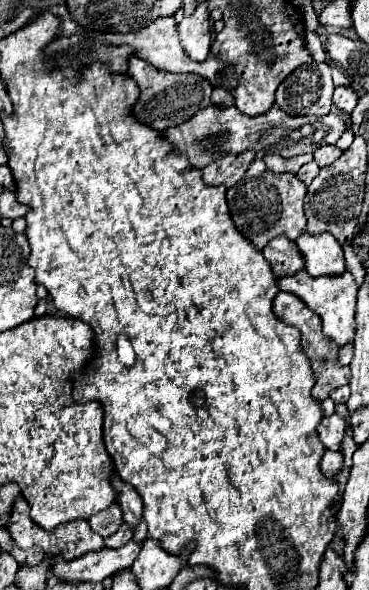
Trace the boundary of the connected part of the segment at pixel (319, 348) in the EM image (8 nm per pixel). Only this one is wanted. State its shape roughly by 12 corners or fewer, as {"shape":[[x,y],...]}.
{"shape":[[278,292],[274,314],[300,330],[312,360],[312,396],[350,382],[338,362],[340,346],[322,332],[322,320],[296,294]]}

